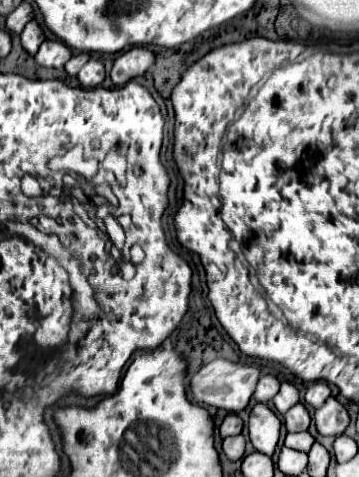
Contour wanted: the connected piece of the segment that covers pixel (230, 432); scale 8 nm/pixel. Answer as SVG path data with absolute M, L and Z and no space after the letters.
M227 414L221 428L219 428L219 434L221 438L227 438L227 436L235 436L235 434L241 434L243 430L243 422L237 414Z

